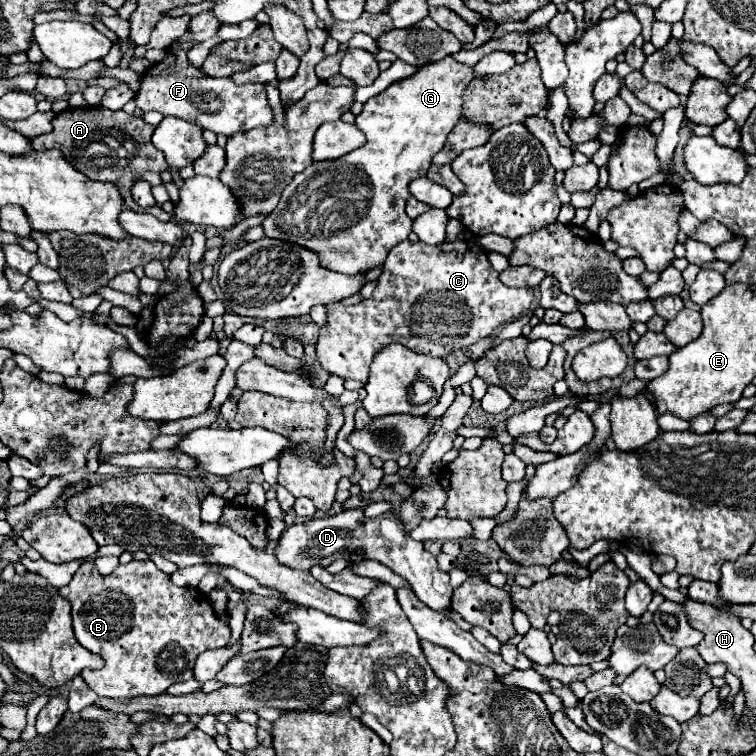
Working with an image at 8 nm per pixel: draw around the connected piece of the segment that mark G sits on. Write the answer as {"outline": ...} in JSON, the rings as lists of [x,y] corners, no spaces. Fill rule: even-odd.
{"outline":[[[448,55],[442,61],[428,63],[412,77],[396,81],[380,95],[372,97],[356,117],[356,127],[368,139],[366,145],[332,163],[312,163],[302,173],[298,173],[284,189],[276,209],[262,221],[264,235],[270,239],[296,243],[316,253],[320,267],[330,271],[358,275],[382,265],[390,249],[406,241],[412,231],[412,219],[404,211],[406,199],[410,197],[408,185],[416,177],[426,177],[432,157],[444,147],[448,133],[460,121],[462,91],[464,85],[472,81],[472,77],[472,67],[466,67]]]}

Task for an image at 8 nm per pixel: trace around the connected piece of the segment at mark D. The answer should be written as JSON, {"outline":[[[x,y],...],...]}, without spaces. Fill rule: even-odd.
{"outline":[[[348,509],[338,515],[314,517],[306,523],[294,523],[286,527],[286,531],[276,541],[276,557],[282,565],[308,571],[314,565],[328,567],[334,559],[340,559],[340,557],[348,559],[348,549],[356,549],[356,545],[364,545],[364,549],[368,549],[368,559],[380,561],[382,565],[390,567],[396,575],[406,579],[414,589],[414,595],[424,605],[444,615],[452,611],[452,605],[450,605],[452,587],[450,587],[448,573],[442,573],[438,569],[436,557],[428,553],[420,541],[412,539],[405,533],[403,524],[390,513],[384,513],[382,517],[366,519],[364,511]]]}

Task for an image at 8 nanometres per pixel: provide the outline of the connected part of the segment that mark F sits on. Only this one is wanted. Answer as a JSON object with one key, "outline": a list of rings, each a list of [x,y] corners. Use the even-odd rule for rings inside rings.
{"outline":[[[184,33],[174,47],[166,49],[162,61],[148,67],[142,75],[142,87],[134,97],[134,103],[142,111],[160,111],[162,115],[178,117],[188,123],[196,123],[202,129],[210,129],[214,133],[232,135],[238,131],[248,131],[252,127],[268,125],[272,121],[272,109],[268,105],[264,85],[246,83],[236,85],[230,77],[214,79],[206,75],[202,69],[188,63],[186,53],[194,47],[192,35]]]}

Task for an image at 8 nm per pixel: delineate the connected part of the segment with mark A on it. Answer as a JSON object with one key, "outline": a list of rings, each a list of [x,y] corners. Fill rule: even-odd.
{"outline":[[[102,105],[98,107],[82,107],[82,109],[66,109],[58,113],[52,121],[54,129],[50,133],[38,135],[30,139],[32,149],[58,149],[66,157],[66,161],[76,167],[80,173],[90,177],[92,181],[102,181],[102,183],[112,183],[118,187],[120,195],[124,197],[124,205],[135,212],[148,212],[160,221],[167,222],[172,219],[171,215],[162,208],[142,209],[130,195],[130,189],[138,177],[138,173],[144,171],[156,171],[160,173],[162,169],[168,169],[168,163],[164,161],[164,153],[160,153],[150,137],[156,127],[148,125],[142,117],[128,115],[124,111],[108,111]]]}

